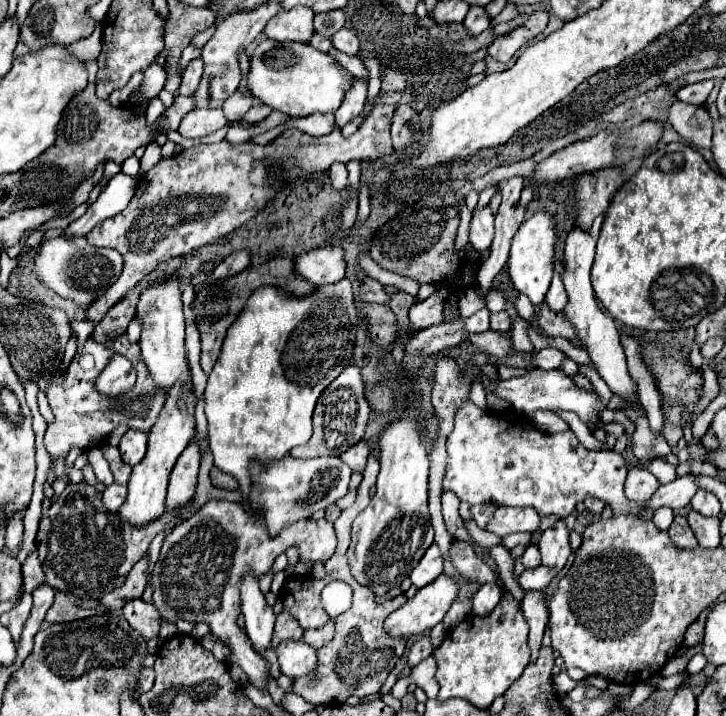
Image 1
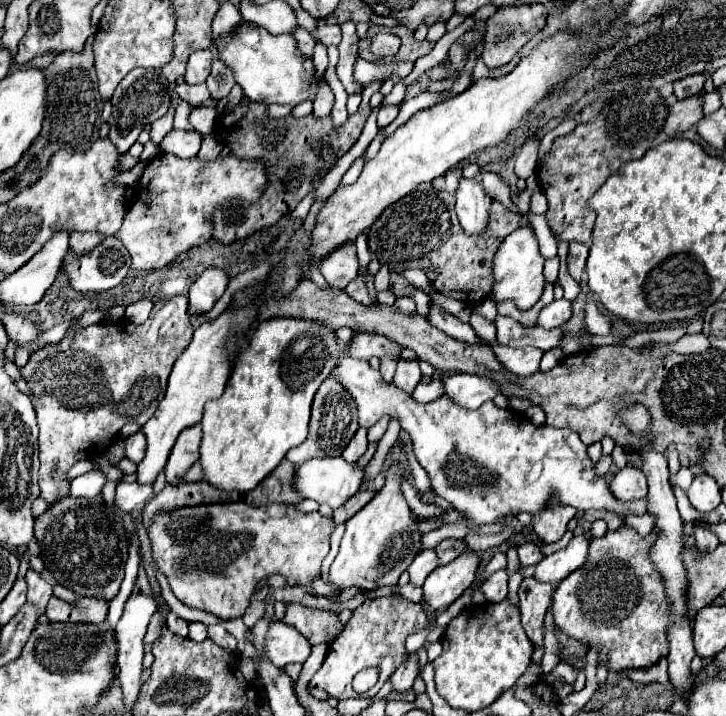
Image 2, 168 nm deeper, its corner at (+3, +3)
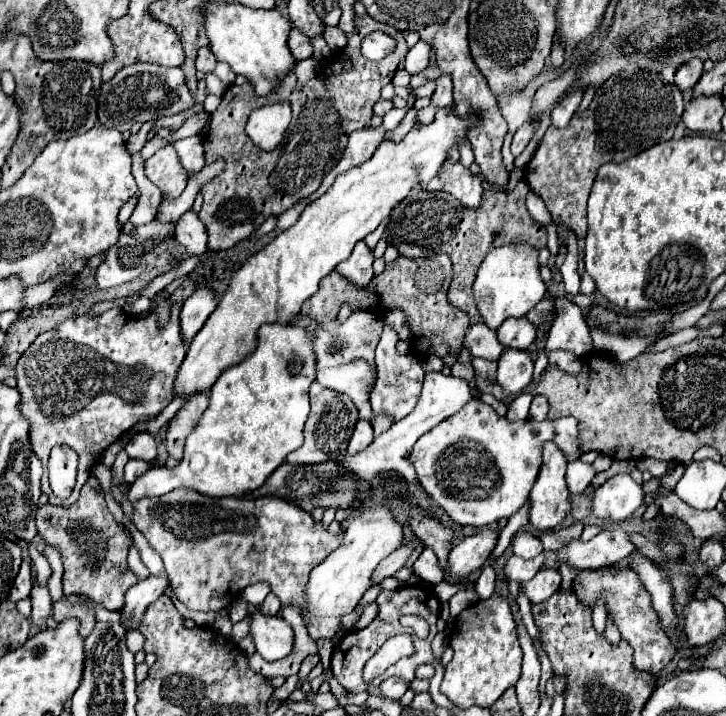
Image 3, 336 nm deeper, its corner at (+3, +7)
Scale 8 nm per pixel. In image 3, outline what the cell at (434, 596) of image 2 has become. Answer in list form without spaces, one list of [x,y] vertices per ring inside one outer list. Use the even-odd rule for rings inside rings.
[[[480,530],[478,534],[464,536],[456,546],[452,546],[448,564],[444,568],[444,582],[454,584],[458,578],[468,578],[482,568],[484,560],[490,556],[498,540],[492,530]]]

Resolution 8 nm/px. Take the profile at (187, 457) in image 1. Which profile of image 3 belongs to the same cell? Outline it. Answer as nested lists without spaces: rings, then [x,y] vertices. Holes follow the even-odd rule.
[[[202,392],[198,396],[192,396],[190,402],[176,412],[176,416],[172,418],[166,430],[166,448],[172,458],[182,460],[186,438],[196,428],[206,408],[208,408],[208,396]]]

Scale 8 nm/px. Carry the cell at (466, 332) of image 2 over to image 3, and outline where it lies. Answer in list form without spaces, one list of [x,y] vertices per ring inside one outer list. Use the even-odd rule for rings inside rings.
[[[478,322],[466,330],[462,346],[472,356],[480,356],[486,360],[496,360],[500,356],[500,350],[504,350],[504,346],[500,346],[498,338],[494,338],[494,332],[482,322]]]

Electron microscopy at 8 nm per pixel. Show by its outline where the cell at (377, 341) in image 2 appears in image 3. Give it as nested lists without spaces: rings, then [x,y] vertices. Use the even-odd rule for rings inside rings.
[[[366,310],[352,312],[344,324],[340,324],[336,320],[318,324],[318,328],[316,328],[316,362],[318,362],[318,368],[338,366],[338,364],[350,362],[354,358],[366,358],[368,362],[372,362],[376,342],[380,340],[380,330],[382,330],[382,318],[378,318],[376,314],[366,312]]]

